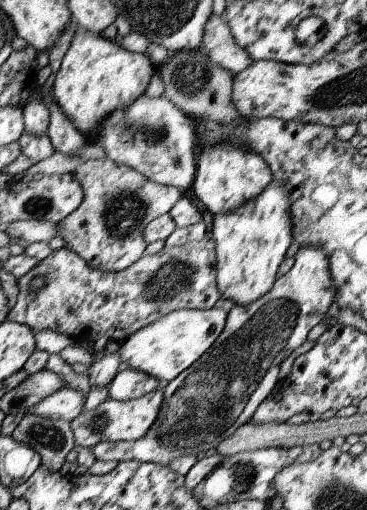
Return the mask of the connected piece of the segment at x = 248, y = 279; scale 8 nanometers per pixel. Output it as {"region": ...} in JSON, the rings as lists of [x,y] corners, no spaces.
{"region":[[[273,180],[266,186],[256,200],[248,200],[234,212],[218,214],[212,218],[207,218],[209,222],[209,237],[215,244],[217,266],[216,266],[216,286],[220,290],[220,296],[224,300],[231,300],[236,306],[252,304],[264,294],[272,290],[272,286],[277,279],[277,272],[280,263],[286,256],[286,250],[292,244],[292,214],[290,214],[290,196],[288,188],[282,180]]]}

